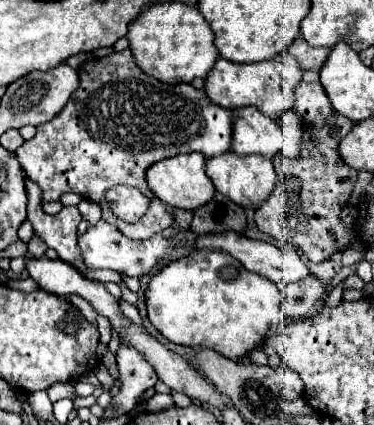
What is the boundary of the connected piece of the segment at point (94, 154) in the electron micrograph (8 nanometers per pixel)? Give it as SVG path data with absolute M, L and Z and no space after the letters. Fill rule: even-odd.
M114 51L108 57L86 61L80 69L80 89L70 97L66 107L50 119L48 123L42 123L36 127L36 135L30 141L24 141L22 147L16 149L16 157L20 159L22 169L26 171L26 177L32 179L42 189L42 203L58 201L64 193L78 193L84 199L96 201L102 207L104 221L116 225L118 229L130 237L130 239L146 239L158 231L168 229L174 221L158 201L152 201L146 215L138 219L136 223L127 223L116 215L112 215L112 209L108 209L108 201L104 199L104 193L114 185L130 185L136 187L142 195L148 197L150 187L146 183L146 169L154 165L156 161L162 161L166 157L174 157L180 153L198 151L206 157L222 155L230 151L232 145L232 113L224 107L214 105L204 91L188 85L188 83L176 83L168 85L162 83L150 75L146 75L134 61L132 51Z

